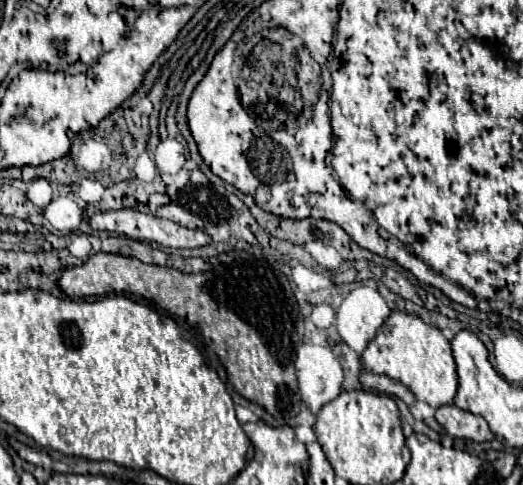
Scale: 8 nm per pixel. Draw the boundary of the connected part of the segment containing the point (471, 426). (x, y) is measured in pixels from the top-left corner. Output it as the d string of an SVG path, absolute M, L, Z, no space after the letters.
M445 404L445 406L437 408L435 418L447 430L447 434L451 434L455 438L473 440L473 442L489 442L495 438L493 432L489 430L487 422L481 416L461 410L455 404Z

